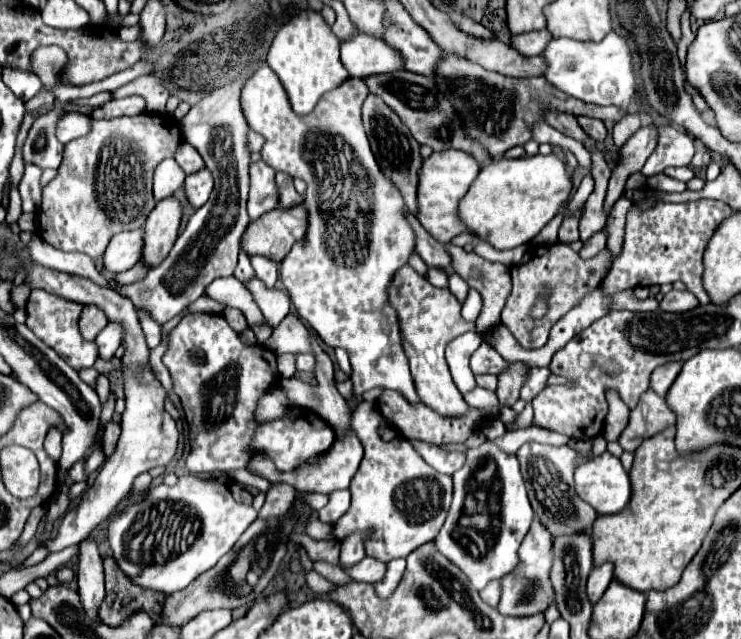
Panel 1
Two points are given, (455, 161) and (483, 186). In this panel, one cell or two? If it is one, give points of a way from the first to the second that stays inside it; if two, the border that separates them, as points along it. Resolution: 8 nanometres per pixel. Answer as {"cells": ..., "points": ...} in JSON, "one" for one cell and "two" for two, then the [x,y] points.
{"cells":"two","points":[[460,218],[457,216],[457,206],[460,199],[464,198],[464,195],[468,192],[470,185],[476,180],[481,166]]}

